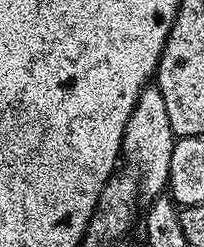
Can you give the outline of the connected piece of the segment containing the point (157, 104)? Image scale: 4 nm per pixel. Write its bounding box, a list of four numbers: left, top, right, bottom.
[122,84,177,203]

